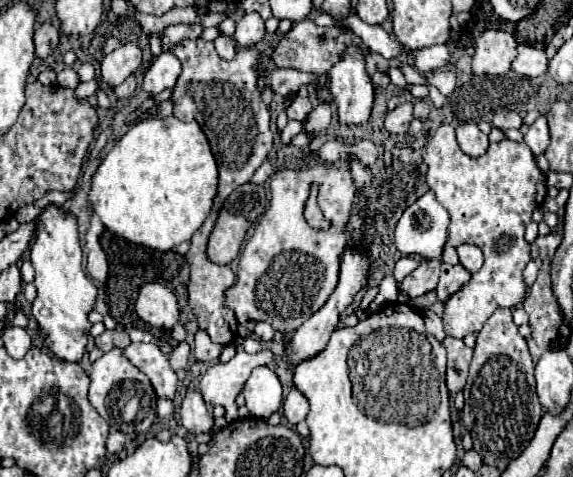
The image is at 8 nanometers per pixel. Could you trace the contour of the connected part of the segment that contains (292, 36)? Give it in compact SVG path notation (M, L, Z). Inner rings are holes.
M301 20L301 22L295 22L291 26L291 30L283 36L283 40L275 46L275 50L271 52L271 60L279 68L295 68L295 70L301 70L301 72L325 74L339 60L341 52L345 50L345 46L349 42L359 42L361 44L361 40L357 36L343 34L333 26L323 28L323 26L317 26L313 20Z

